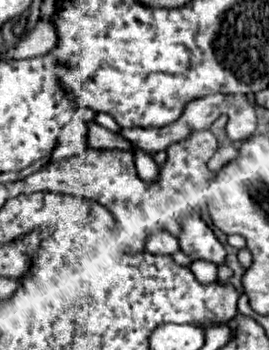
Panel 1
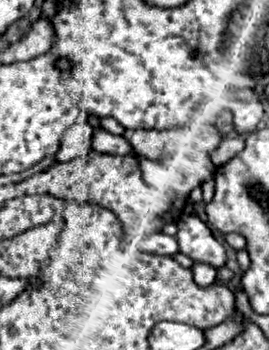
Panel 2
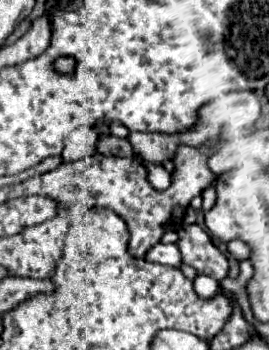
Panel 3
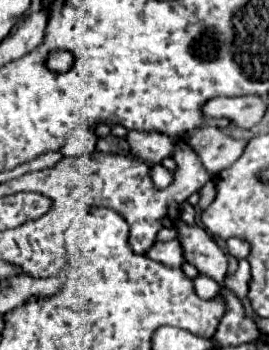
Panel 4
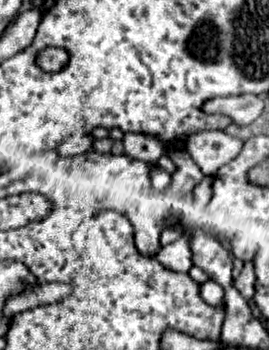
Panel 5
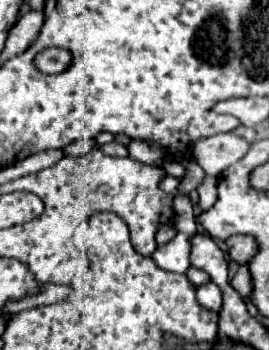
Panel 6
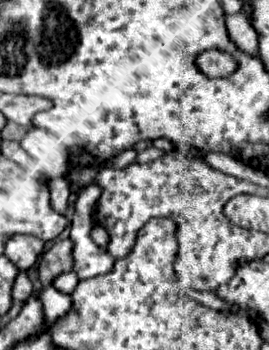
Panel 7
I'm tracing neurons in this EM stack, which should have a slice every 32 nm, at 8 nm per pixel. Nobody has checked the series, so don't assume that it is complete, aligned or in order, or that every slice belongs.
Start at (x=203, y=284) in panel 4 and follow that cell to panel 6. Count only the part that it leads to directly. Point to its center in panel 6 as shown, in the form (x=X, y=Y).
(x=210, y=297)

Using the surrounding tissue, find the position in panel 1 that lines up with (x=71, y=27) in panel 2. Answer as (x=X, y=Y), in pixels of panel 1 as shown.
(x=68, y=25)

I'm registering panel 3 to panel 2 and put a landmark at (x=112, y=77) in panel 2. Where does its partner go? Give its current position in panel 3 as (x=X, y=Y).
(x=115, y=77)

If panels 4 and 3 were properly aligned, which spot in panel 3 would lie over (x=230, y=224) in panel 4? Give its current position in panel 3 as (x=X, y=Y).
(x=232, y=228)

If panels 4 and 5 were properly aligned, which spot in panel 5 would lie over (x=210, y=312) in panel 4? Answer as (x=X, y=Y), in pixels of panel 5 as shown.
(x=214, y=313)

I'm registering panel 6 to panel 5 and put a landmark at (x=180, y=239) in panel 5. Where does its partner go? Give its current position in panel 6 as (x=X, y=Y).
(x=175, y=238)

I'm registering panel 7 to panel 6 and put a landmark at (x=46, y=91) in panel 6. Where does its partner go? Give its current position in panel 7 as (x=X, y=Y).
(x=219, y=94)

